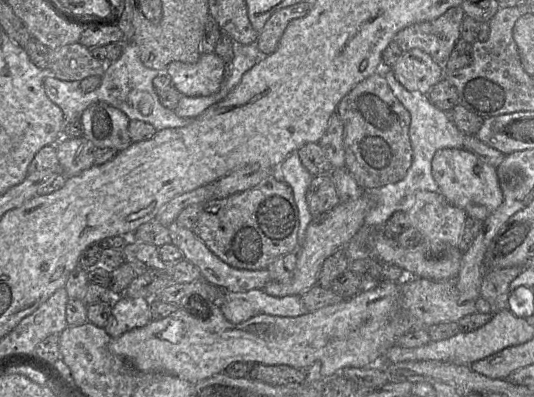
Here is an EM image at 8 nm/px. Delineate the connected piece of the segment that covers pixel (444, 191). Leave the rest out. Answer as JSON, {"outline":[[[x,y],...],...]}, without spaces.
{"outline":[[[465,148],[436,151],[432,159],[432,174],[440,188],[439,192],[469,217],[485,221],[503,202],[496,168]]]}

